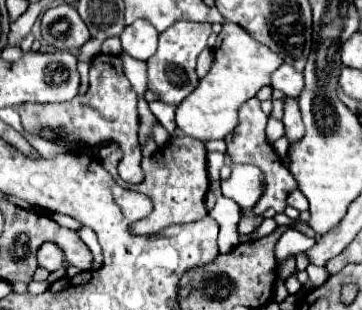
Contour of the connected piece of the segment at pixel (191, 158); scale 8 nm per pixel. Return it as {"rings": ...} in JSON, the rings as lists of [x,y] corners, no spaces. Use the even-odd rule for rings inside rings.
{"rings":[[[176,128],[174,138],[170,138],[170,142],[160,150],[160,166],[158,166],[156,156],[142,158],[142,170],[144,170],[146,178],[138,186],[129,186],[128,183],[120,180],[117,166],[121,158],[122,151],[117,149],[108,158],[104,158],[102,164],[106,166],[106,170],[110,170],[110,174],[114,176],[114,180],[120,186],[142,192],[144,196],[148,196],[152,200],[152,206],[154,206],[152,214],[148,214],[146,218],[142,218],[130,226],[132,234],[150,236],[154,232],[160,232],[160,230],[172,226],[172,224],[196,222],[208,215],[207,210],[204,210],[204,196],[210,186],[208,172],[206,172],[206,146],[204,146],[204,142],[186,136],[184,132],[180,132],[180,128]]]}

